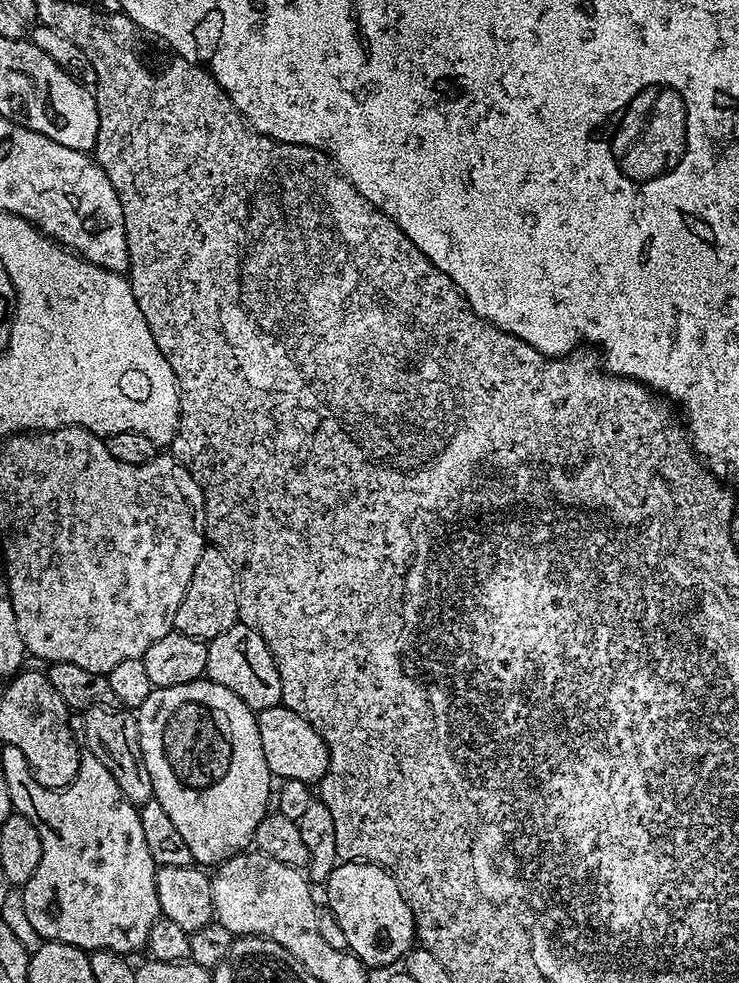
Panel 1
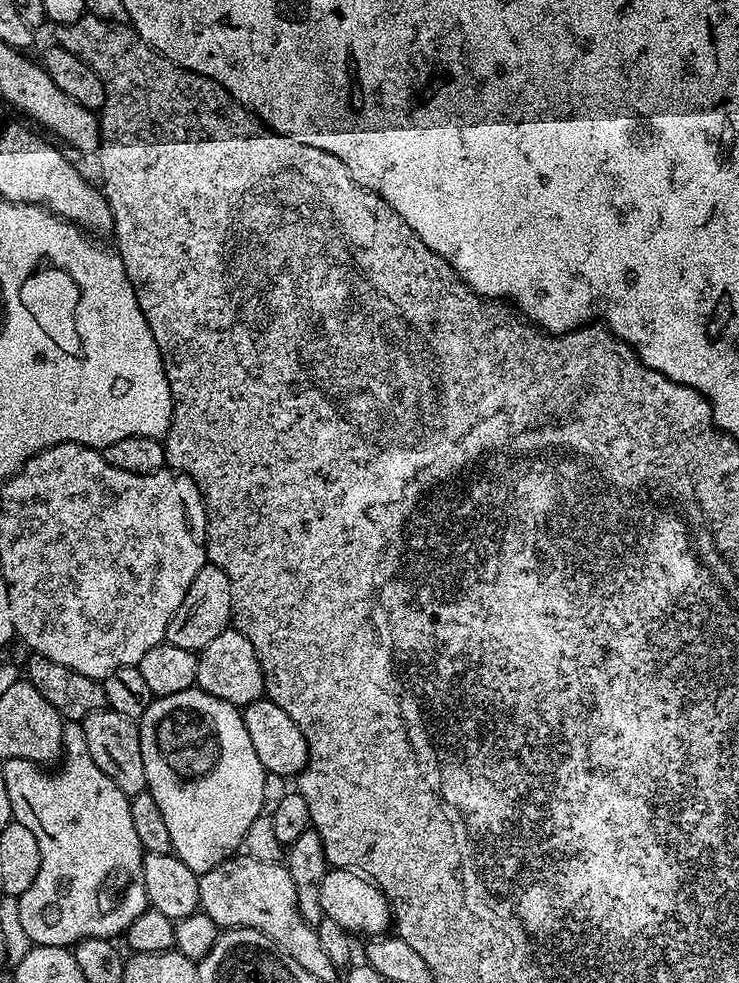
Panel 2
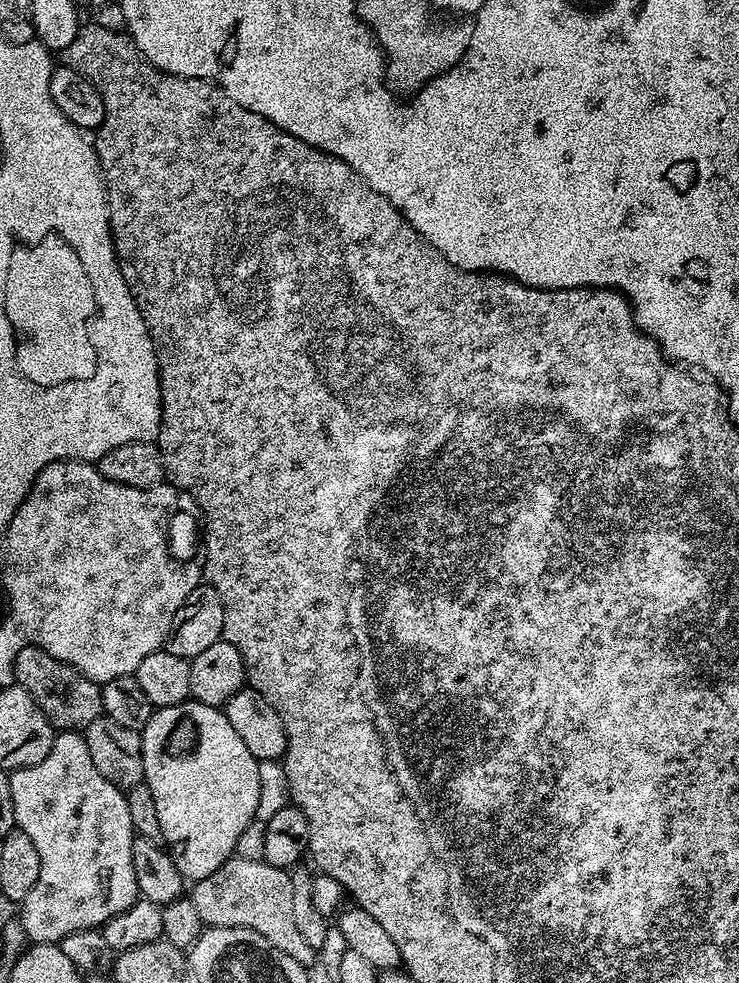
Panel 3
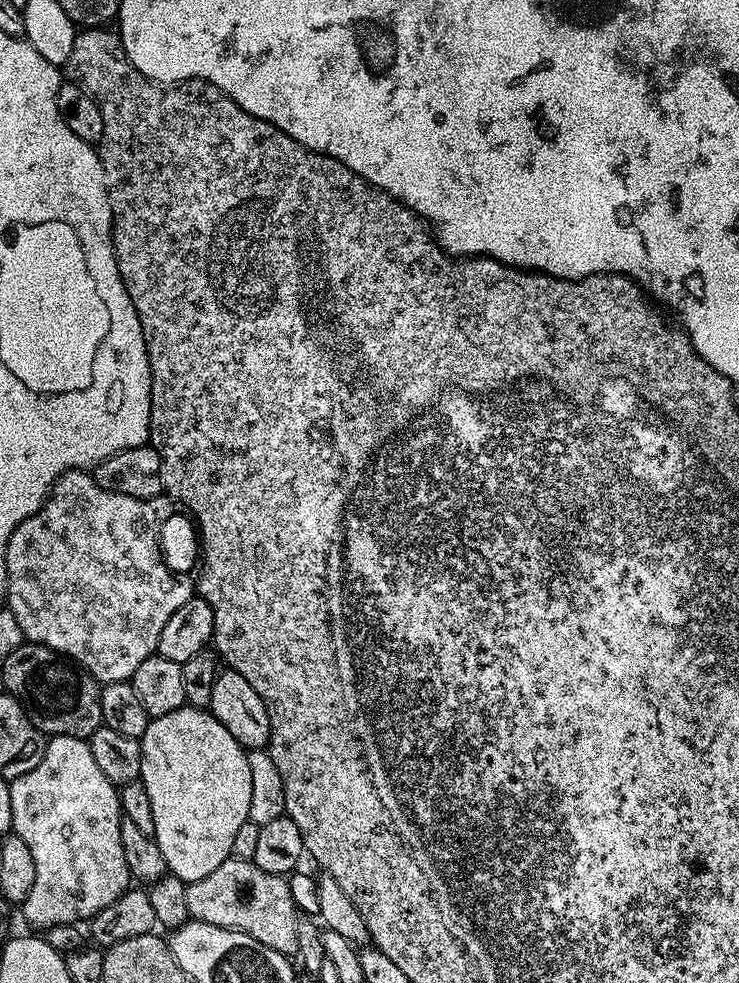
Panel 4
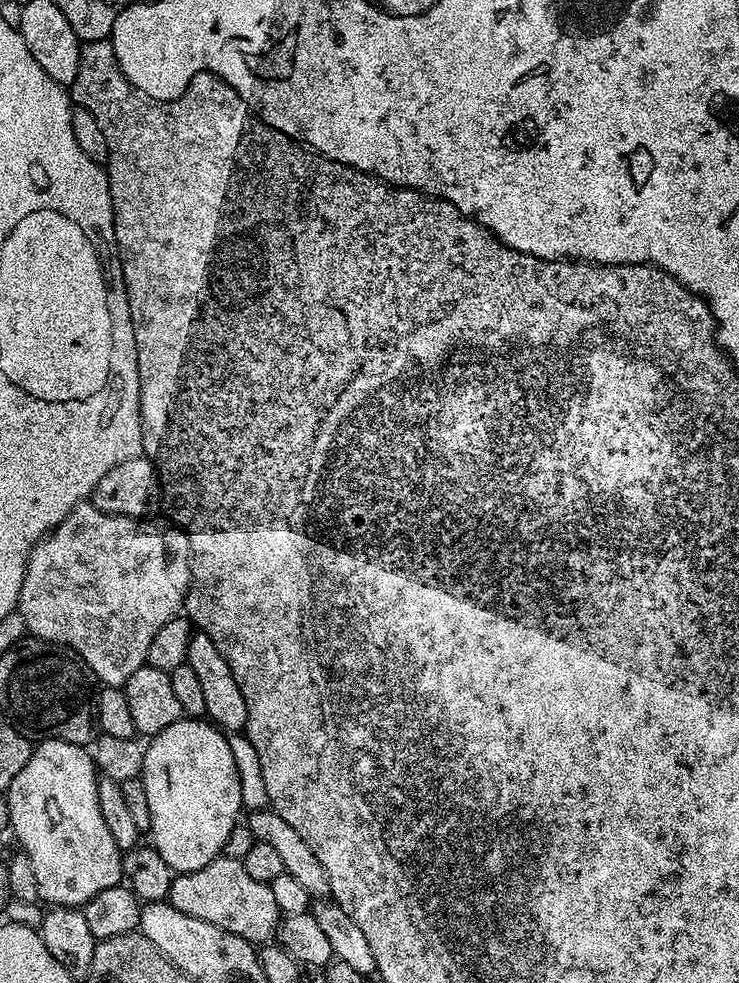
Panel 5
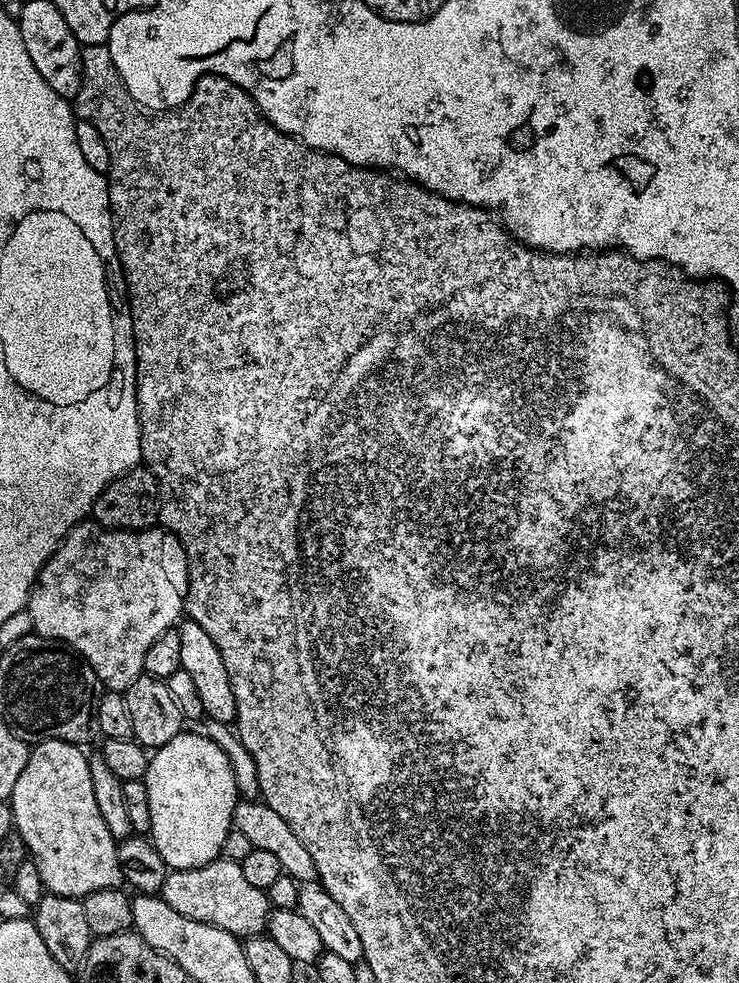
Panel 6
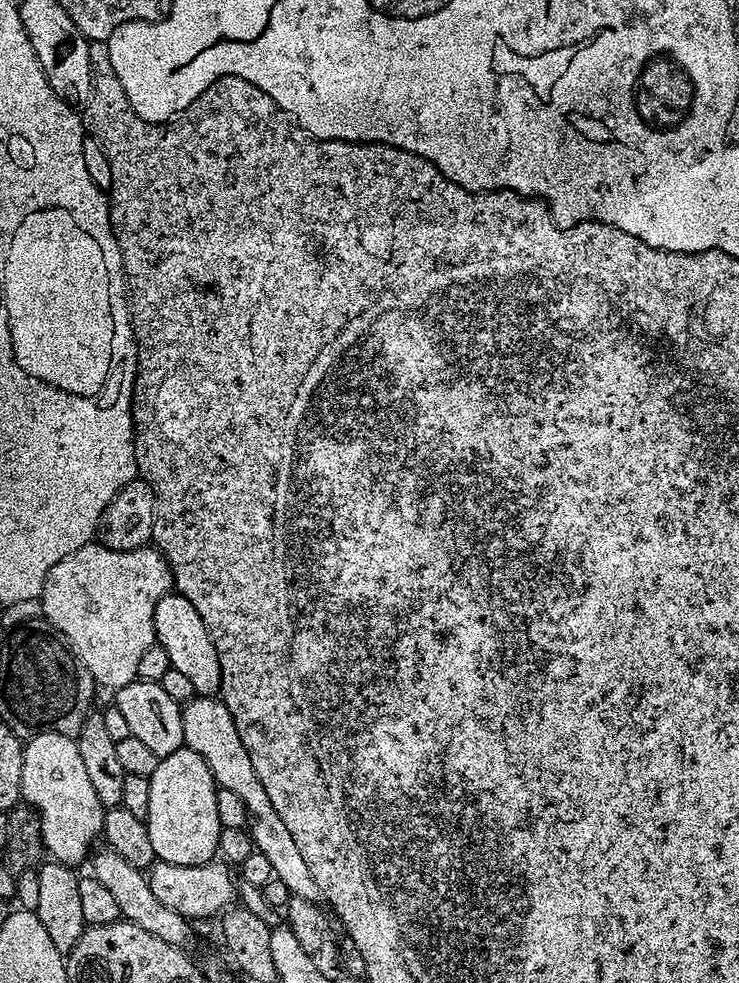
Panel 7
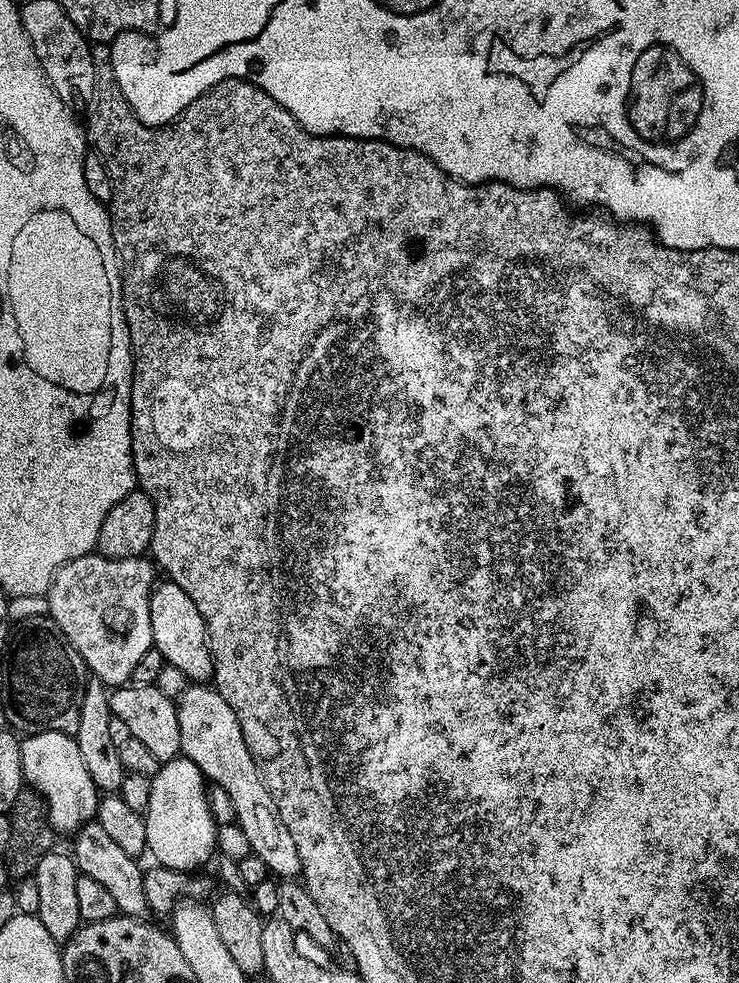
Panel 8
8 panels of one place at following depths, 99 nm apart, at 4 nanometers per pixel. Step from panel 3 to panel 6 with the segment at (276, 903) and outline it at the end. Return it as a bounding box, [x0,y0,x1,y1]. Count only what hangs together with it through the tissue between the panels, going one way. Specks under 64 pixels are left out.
[162,858,270,938]

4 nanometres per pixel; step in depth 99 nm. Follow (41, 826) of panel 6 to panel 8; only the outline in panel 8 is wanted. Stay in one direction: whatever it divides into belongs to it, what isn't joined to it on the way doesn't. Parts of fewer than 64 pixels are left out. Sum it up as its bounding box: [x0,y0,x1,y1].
[20,732,98,833]

